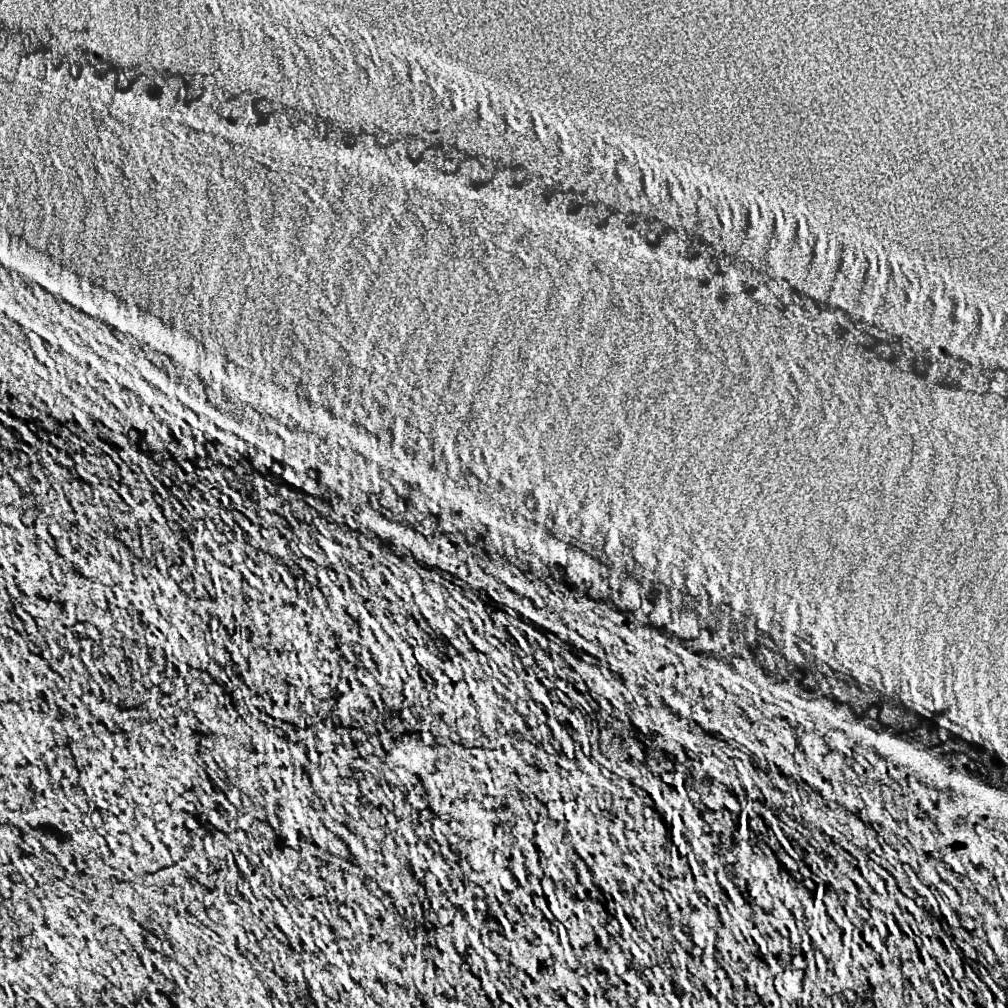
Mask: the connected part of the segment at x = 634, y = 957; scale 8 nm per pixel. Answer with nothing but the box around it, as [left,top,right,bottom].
[563,883,651,975]

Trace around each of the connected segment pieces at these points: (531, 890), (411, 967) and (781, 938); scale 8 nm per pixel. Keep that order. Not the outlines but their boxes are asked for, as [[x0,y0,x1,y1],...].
[[517,875,541,895],[401,955,435,995],[743,855,829,955]]

